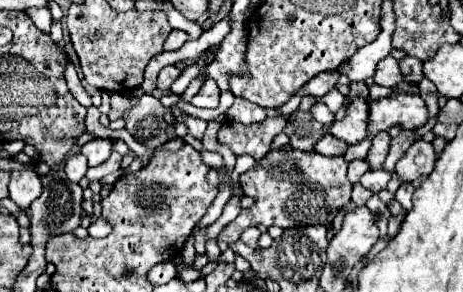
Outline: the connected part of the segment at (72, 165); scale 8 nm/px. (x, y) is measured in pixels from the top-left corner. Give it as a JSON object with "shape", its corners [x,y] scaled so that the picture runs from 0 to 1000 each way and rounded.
{"shape":[[[158,524],[158,531],[149,531],[145,551],[140,551],[140,592],[145,592],[145,606],[149,606],[153,620],[171,627],[175,606],[184,606],[184,592],[188,592],[184,538],[179,538],[175,524]]]}

